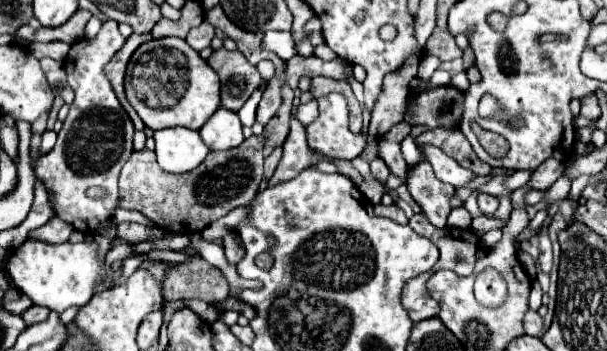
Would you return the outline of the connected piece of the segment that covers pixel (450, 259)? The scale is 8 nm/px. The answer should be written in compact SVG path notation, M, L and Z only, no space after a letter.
M415 214L409 220L409 226L415 228L419 236L425 236L439 248L441 258L431 268L433 272L441 268L449 268L453 272L459 272L461 276L469 276L473 272L479 240L471 230L459 230L459 228L449 228L449 226L433 228L433 224L429 224L423 214Z

